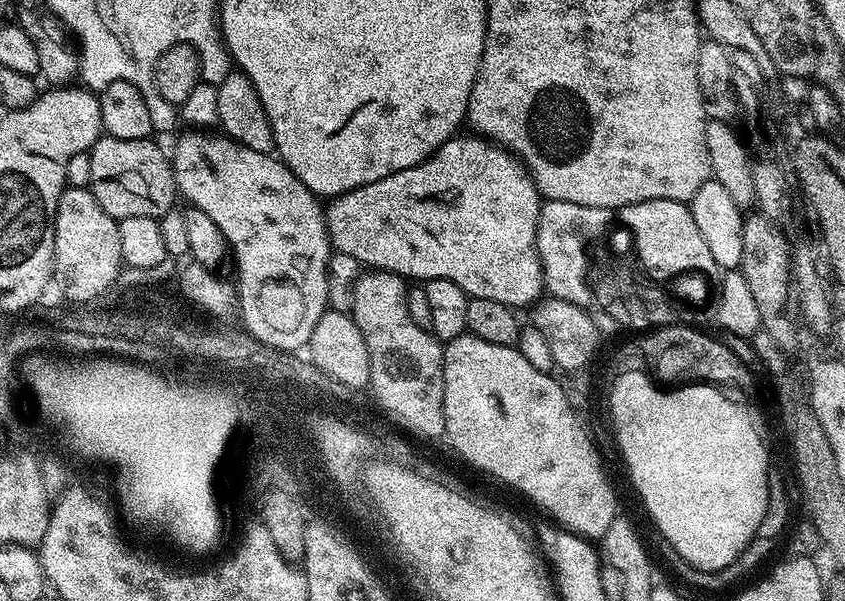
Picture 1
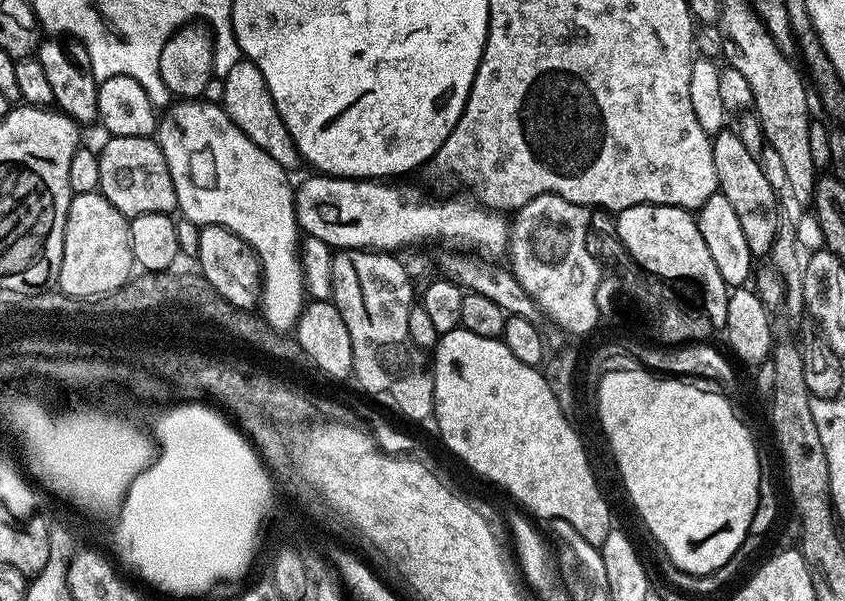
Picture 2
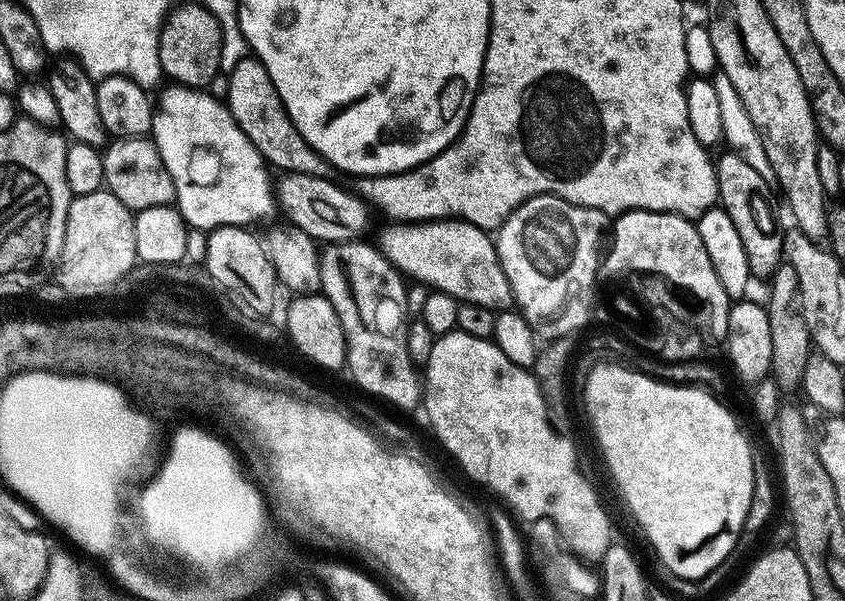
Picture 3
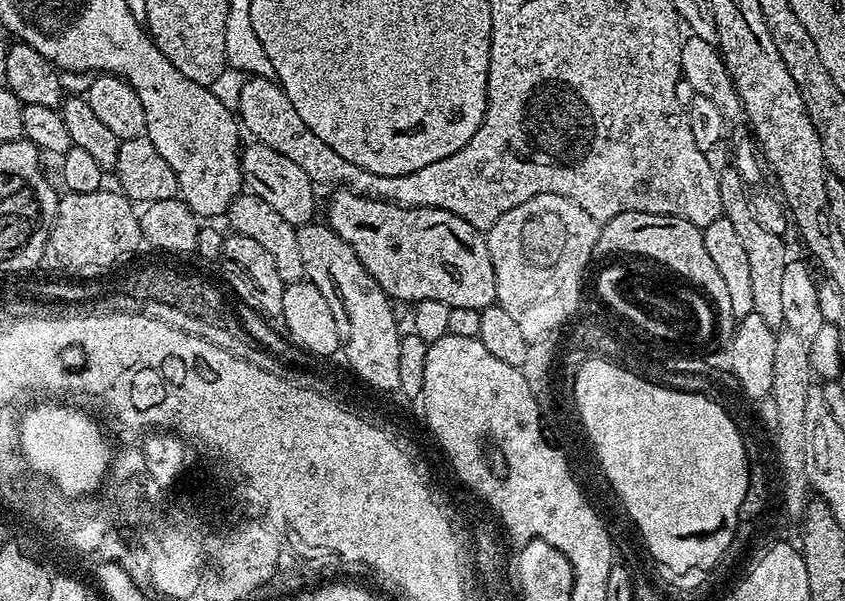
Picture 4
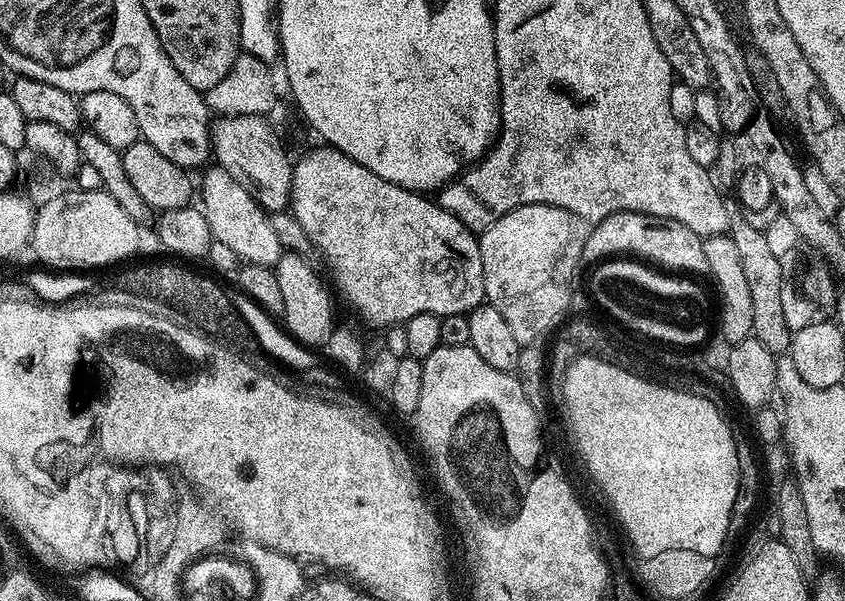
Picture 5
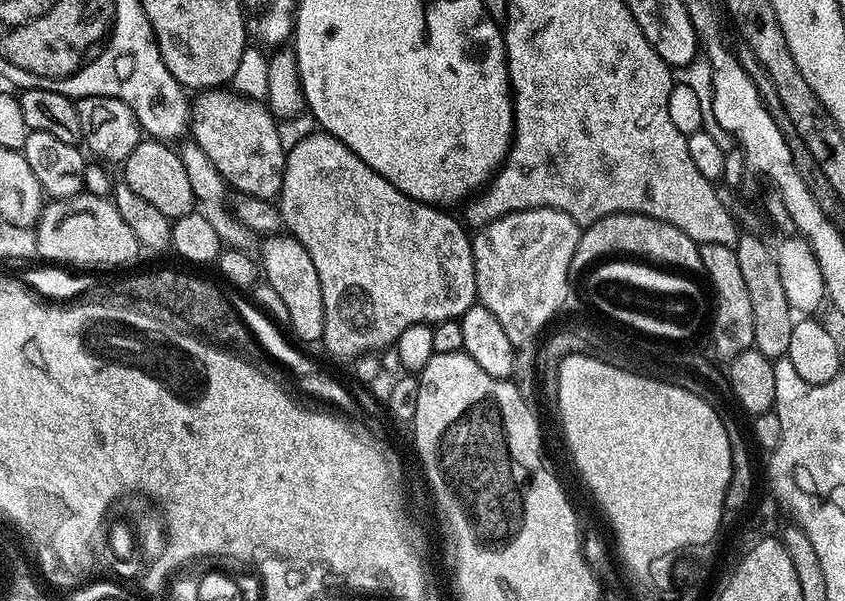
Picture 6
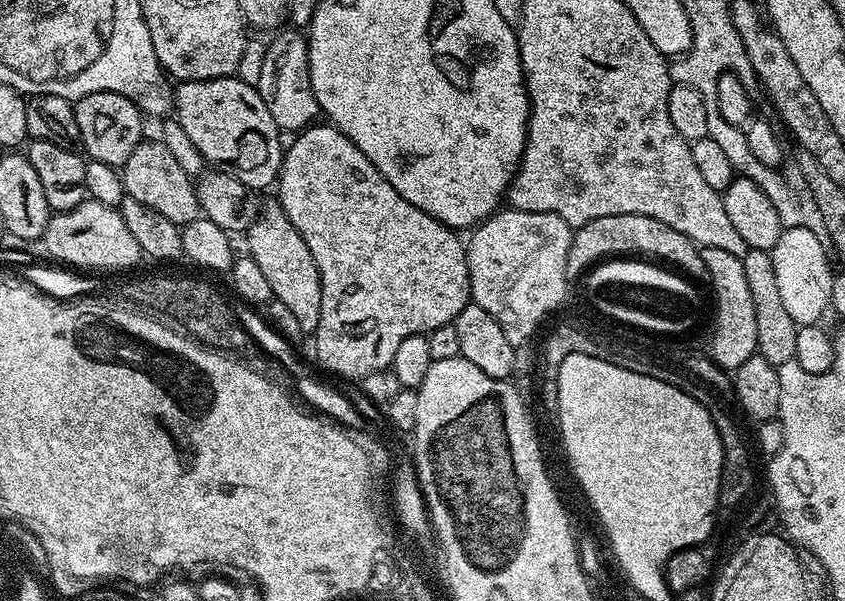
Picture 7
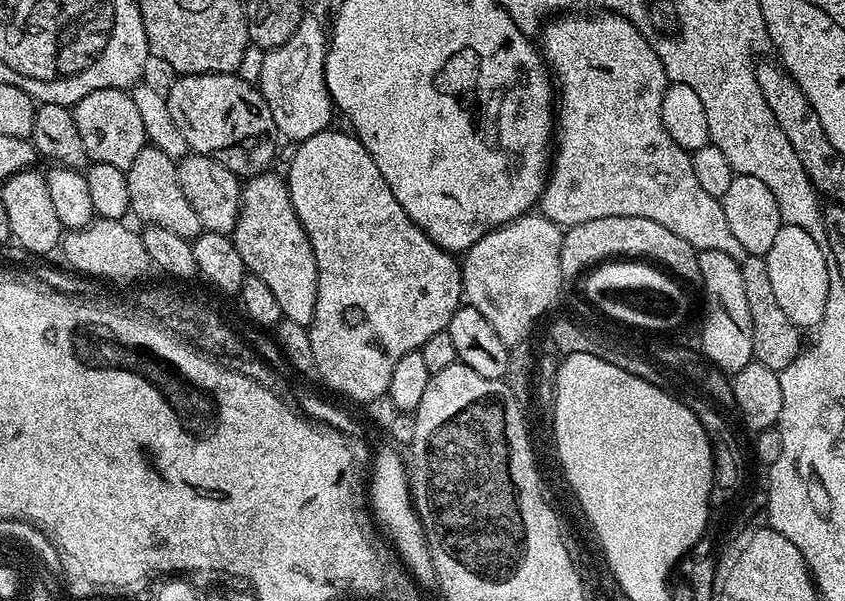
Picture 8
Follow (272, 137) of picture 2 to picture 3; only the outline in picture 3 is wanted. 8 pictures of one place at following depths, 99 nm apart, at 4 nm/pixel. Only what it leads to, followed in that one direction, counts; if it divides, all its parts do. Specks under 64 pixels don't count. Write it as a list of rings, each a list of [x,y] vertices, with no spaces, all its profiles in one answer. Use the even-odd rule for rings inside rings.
[[[251,54],[245,55],[244,60],[238,62],[238,66],[234,66],[234,70],[227,75],[229,92],[226,103],[230,114],[234,122],[238,122],[242,134],[254,142],[256,149],[273,169],[281,168],[279,171],[284,174],[297,172],[325,178],[333,175],[332,164],[322,158],[322,154],[315,152],[306,138],[298,134],[294,122],[290,122],[282,106],[282,98],[278,98],[278,90],[274,90],[274,82],[270,82],[270,74],[266,74],[266,66],[261,60]]]

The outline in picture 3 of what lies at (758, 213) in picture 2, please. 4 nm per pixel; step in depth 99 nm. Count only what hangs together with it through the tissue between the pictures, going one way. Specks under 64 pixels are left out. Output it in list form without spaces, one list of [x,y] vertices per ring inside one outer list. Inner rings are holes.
[[[724,150],[719,157],[715,157],[716,181],[718,182],[718,194],[716,199],[719,207],[730,214],[730,222],[738,229],[738,234],[742,238],[742,246],[746,249],[746,262],[750,266],[753,277],[758,281],[767,281],[775,274],[775,270],[785,259],[783,252],[783,238],[779,231],[771,232],[770,229],[764,228],[760,221],[760,216],[756,213],[756,191],[762,188],[760,176],[740,157],[738,153],[731,150]]]

